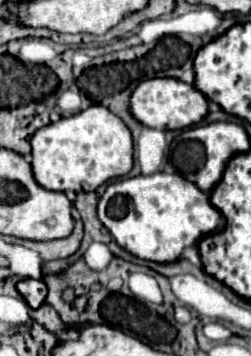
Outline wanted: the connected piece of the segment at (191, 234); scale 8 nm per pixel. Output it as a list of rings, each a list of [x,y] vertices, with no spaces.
[[[156,172],[152,176],[122,178],[108,184],[98,204],[98,218],[120,248],[140,260],[170,264],[182,258],[184,248],[198,246],[206,234],[222,230],[222,214],[214,210],[210,196],[180,174]]]

